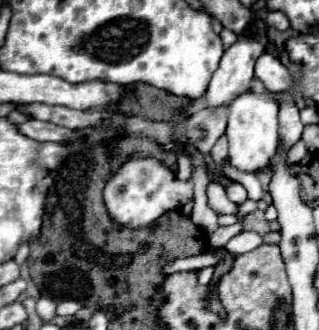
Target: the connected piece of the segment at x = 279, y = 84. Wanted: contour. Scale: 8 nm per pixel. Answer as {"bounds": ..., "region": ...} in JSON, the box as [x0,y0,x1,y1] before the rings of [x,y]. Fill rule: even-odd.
{"bounds":[255,53,293,93],"region":[[[263,53],[255,61],[255,77],[261,79],[265,83],[265,89],[271,93],[283,93],[293,85],[287,67],[281,63],[279,57],[271,53]]]}

